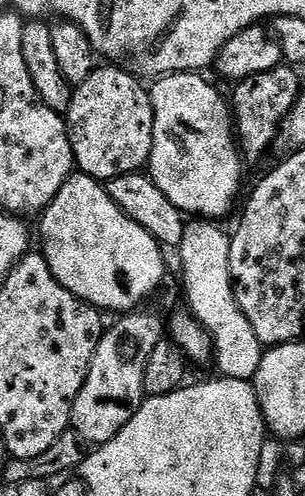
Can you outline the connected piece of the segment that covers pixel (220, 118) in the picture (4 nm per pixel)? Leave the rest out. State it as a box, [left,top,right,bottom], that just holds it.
[148,72,244,220]

